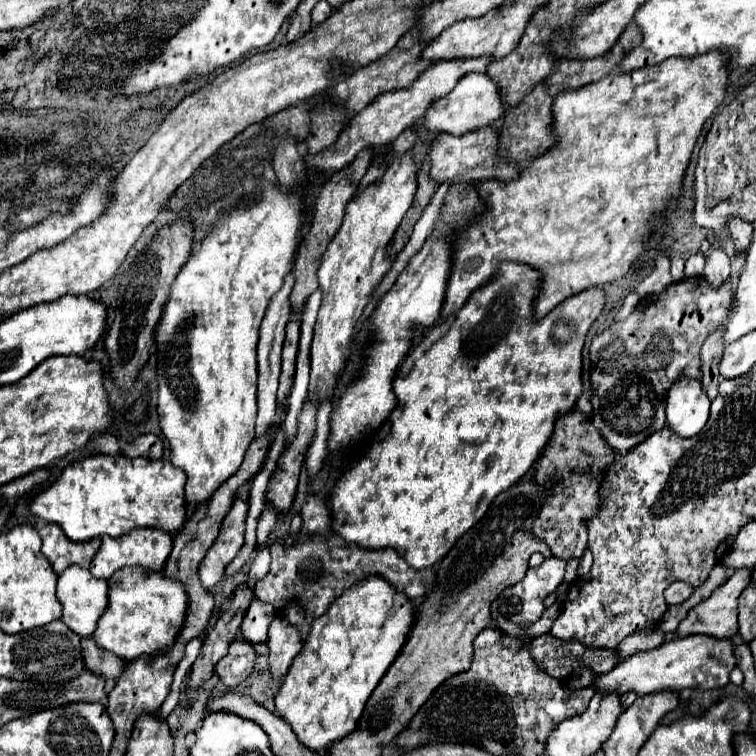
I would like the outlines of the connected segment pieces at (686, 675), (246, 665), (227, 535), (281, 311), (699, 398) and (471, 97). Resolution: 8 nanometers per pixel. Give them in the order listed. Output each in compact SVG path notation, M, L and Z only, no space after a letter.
M706 635L676 637L670 643L660 647L636 653L626 661L618 663L610 673L600 675L594 683L596 691L616 691L628 693L636 691L638 695L658 693L658 691L682 691L682 689L722 689L730 683L730 671L736 665L736 657L730 639L716 639Z
M234 641L230 645L228 655L224 655L216 663L216 673L224 685L236 687L238 683L246 681L254 669L256 653L248 641Z
M236 499L230 507L230 513L222 521L220 535L214 545L208 549L206 557L200 563L198 577L204 587L212 587L222 579L224 567L236 557L240 547L244 545L244 523L248 515L248 503Z
M294 271L286 275L282 289L270 299L266 315L260 325L260 341L258 341L258 419L256 419L256 437L262 437L276 413L276 391L278 391L278 377L280 377L280 357L282 357L282 343L284 343L284 329L290 319L290 293L294 287Z
M682 377L666 393L668 427L680 437L694 437L708 421L710 399L698 379Z
M468 73L458 79L456 87L446 97L438 97L430 103L430 107L422 115L422 123L426 131L434 131L434 133L444 131L450 135L462 135L466 131L480 129L502 115L504 115L504 107L498 89L490 81L490 77L486 77L484 73Z

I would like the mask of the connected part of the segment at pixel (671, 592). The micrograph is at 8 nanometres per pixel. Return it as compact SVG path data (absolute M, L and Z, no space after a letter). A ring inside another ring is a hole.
M672 583L670 587L666 587L666 593L664 593L664 597L666 597L666 603L668 605L674 605L674 603L682 603L684 599L688 599L688 595L692 595L692 587L690 585L686 585L686 583Z

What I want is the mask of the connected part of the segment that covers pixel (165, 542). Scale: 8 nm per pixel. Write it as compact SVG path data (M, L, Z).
M134 529L122 537L102 537L102 545L94 555L90 573L100 579L108 579L114 571L126 565L138 565L150 571L162 571L164 561L172 551L172 537L162 529Z

